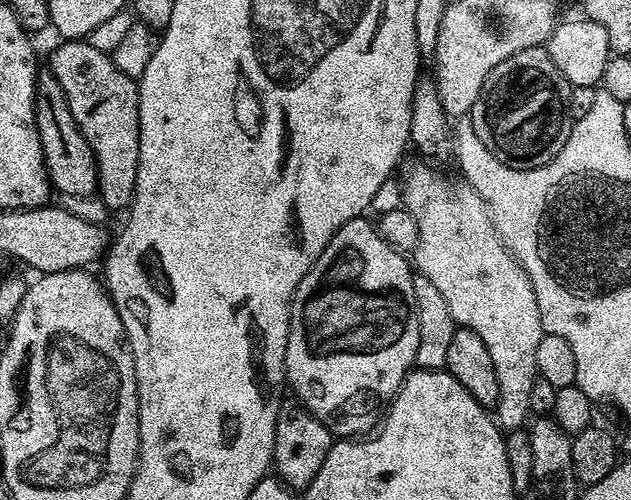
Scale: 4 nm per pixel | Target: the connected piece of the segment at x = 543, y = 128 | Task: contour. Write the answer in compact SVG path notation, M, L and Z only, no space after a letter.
M537 47L510 55L486 79L474 103L470 120L478 139L506 167L542 167L562 151L573 127L568 96L572 86L550 59L547 48Z

